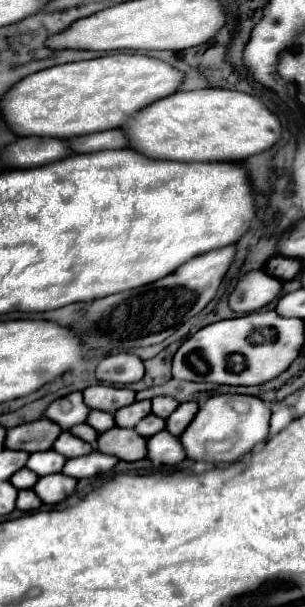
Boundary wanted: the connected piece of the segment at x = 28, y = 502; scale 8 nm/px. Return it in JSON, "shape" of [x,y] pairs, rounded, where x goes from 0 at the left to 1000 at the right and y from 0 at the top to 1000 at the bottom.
{"shape":[[[62,807],[62,820],[56,820],[56,837],[62,840],[128,840],[134,837],[134,820],[108,811],[108,807]]]}

